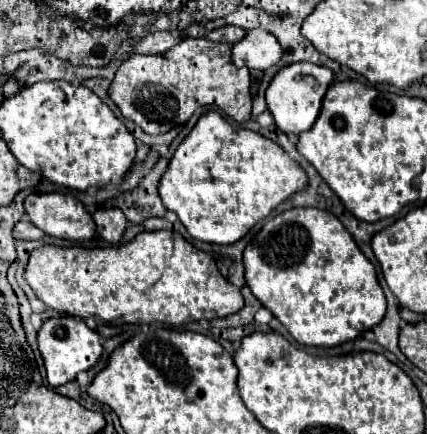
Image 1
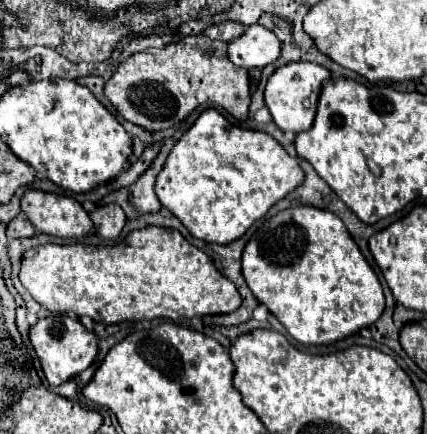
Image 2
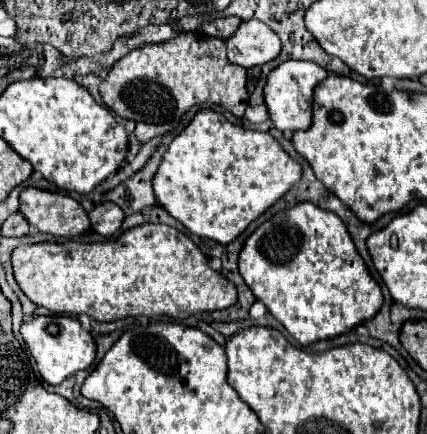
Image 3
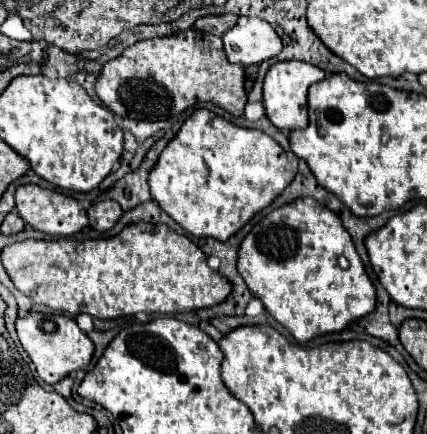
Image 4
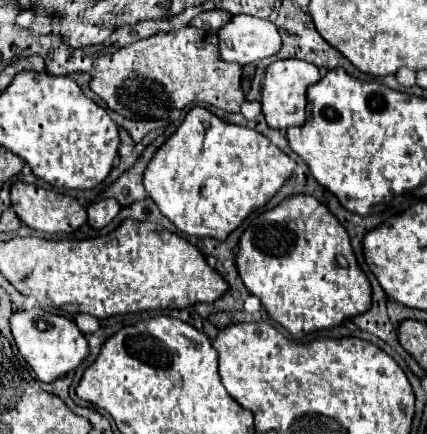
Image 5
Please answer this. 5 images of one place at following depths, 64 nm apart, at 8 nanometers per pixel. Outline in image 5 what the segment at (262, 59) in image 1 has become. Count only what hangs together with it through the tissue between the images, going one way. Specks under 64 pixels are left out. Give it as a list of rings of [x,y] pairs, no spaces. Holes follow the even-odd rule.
[[[234,16],[218,32],[218,40],[222,58],[240,66],[274,56],[282,48],[276,26],[254,16]]]

